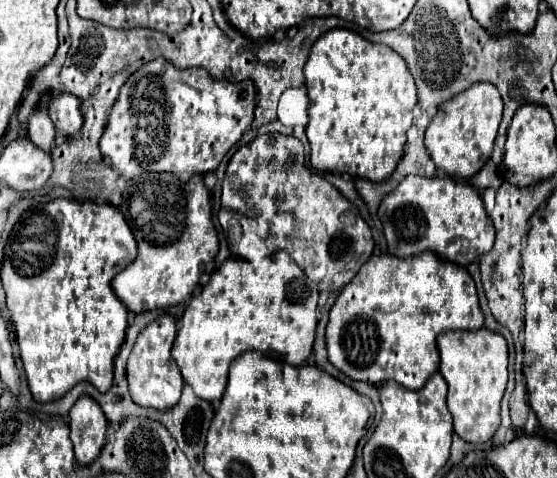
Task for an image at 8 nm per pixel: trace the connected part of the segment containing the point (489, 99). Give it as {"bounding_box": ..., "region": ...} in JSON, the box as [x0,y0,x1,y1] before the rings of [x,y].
{"bounding_box":[426,83,502,177],"region":[[[476,83],[472,89],[458,93],[452,101],[444,101],[426,129],[426,149],[436,163],[450,177],[472,177],[490,159],[496,131],[502,119],[502,97],[492,83]]]}

